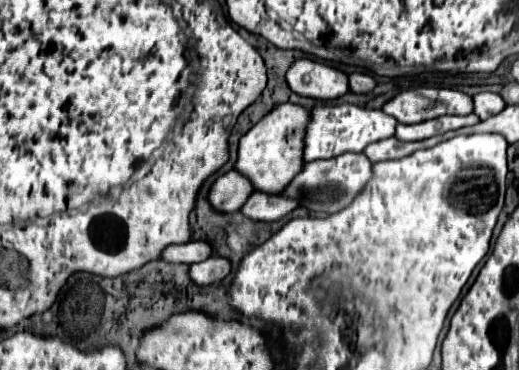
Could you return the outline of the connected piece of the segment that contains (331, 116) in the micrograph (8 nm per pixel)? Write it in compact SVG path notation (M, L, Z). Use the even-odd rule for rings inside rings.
M324 103L314 105L310 109L312 121L306 125L304 135L304 161L316 161L316 159L330 159L342 153L360 153L368 143L374 143L378 139L386 139L394 135L394 117L386 117L380 109L366 109L352 103Z

